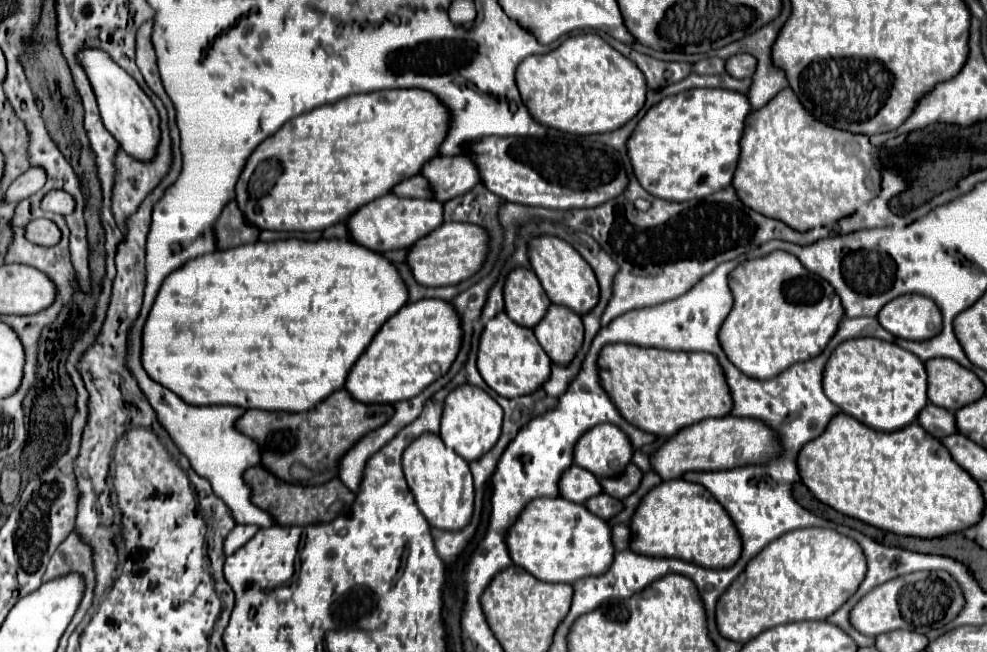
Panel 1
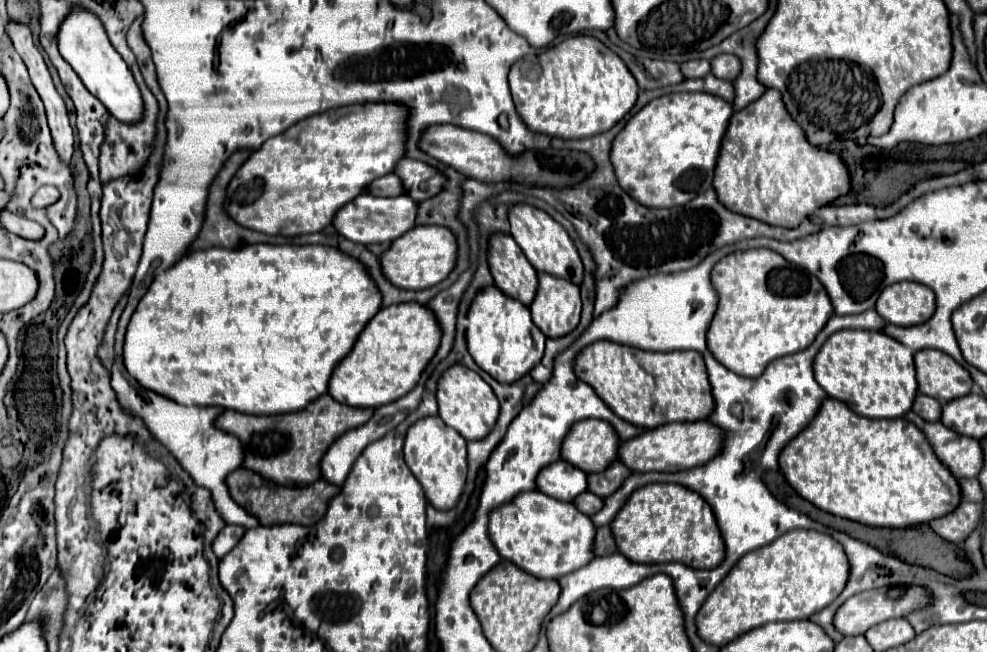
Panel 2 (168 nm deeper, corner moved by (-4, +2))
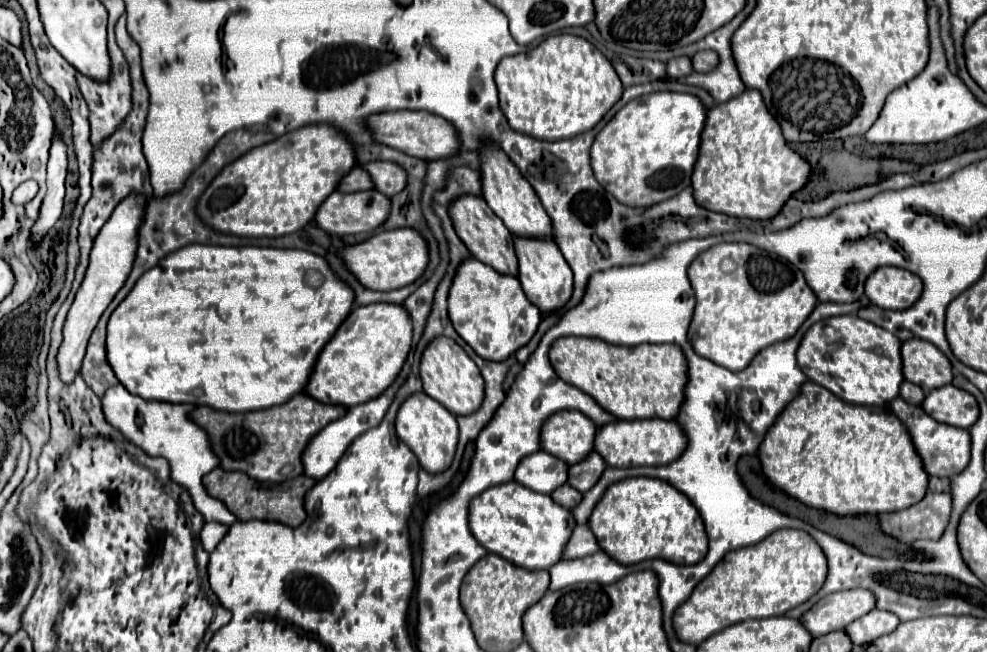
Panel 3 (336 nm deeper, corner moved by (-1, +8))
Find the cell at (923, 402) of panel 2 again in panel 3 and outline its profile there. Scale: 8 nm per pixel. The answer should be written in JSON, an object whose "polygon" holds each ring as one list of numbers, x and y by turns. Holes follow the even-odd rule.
{"polygon":[[906,381,906,383,900,387,900,391,902,391,900,397,906,399,908,403,914,403,914,405,920,405,920,403,924,401,924,397,926,397,924,389,918,387,918,385,914,385,914,383,910,383,910,381]]}

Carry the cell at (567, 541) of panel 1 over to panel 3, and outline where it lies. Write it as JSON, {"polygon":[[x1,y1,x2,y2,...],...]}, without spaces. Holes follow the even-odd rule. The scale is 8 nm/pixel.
{"polygon":[[518,481,496,485,470,503,470,529,478,543,510,563,524,569,550,569,556,565,572,537,576,519,570,509,558,505,550,495,536,493]]}

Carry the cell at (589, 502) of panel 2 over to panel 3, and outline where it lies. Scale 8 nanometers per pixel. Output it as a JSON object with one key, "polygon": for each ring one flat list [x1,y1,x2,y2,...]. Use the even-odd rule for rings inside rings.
{"polygon":[[562,485,560,489,556,489,552,493,552,499,556,499,556,503,560,503,560,505,564,505,568,509,574,509,582,501,582,493,572,489,570,485]]}

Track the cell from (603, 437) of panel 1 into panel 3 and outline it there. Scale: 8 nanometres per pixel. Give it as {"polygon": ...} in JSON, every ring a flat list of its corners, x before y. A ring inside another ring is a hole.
{"polygon":[[558,411,542,429,542,449,568,465,580,463,594,449,598,427,580,411]]}

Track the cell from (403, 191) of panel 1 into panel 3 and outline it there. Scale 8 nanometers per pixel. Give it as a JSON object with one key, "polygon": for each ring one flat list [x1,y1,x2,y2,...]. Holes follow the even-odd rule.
{"polygon":[[362,167,352,169,352,173,348,173,348,177,344,177,344,181,340,181,338,185,340,193,354,193,354,191,368,191,368,189,374,189,374,183,372,183,370,173]]}

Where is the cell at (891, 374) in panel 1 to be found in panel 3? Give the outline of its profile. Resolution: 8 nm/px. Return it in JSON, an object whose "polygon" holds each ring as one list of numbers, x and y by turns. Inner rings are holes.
{"polygon":[[842,315,818,321,804,335,796,357,808,379,830,389,836,397,854,405,884,407,900,395,902,375,902,343,898,337,864,321,856,315]]}

